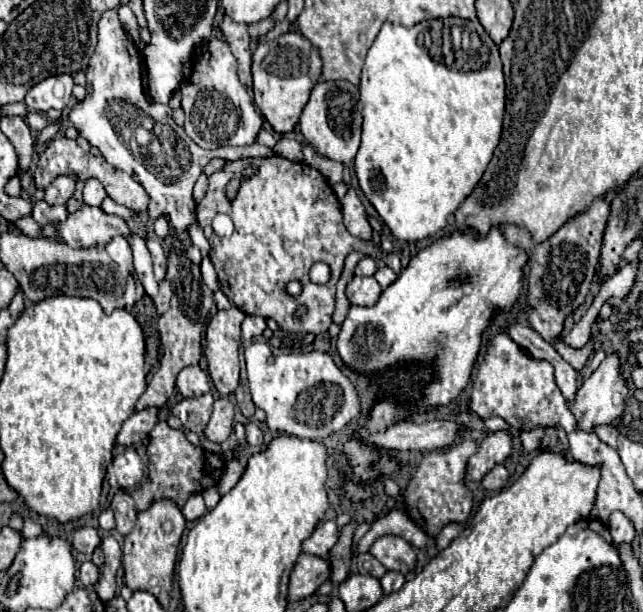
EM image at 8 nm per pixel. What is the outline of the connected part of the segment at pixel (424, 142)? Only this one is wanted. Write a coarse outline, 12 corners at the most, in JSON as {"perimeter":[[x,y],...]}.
{"perimeter":[[471,20],[385,22],[355,174],[397,240],[435,236],[499,144]]}

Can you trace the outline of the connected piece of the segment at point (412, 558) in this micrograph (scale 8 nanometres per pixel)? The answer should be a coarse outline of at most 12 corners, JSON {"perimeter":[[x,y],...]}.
{"perimeter":[[381,536],[369,550],[387,570],[407,574],[417,554],[399,536]]}

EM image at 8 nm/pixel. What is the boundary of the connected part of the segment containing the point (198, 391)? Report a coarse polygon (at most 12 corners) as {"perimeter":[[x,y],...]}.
{"perimeter":[[187,366],[177,376],[183,398],[210,391],[210,378],[199,366]]}

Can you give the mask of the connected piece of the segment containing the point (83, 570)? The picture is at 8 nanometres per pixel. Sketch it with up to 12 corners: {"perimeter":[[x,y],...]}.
{"perimeter":[[83,562],[79,580],[91,588],[99,580],[99,568],[93,562]]}

